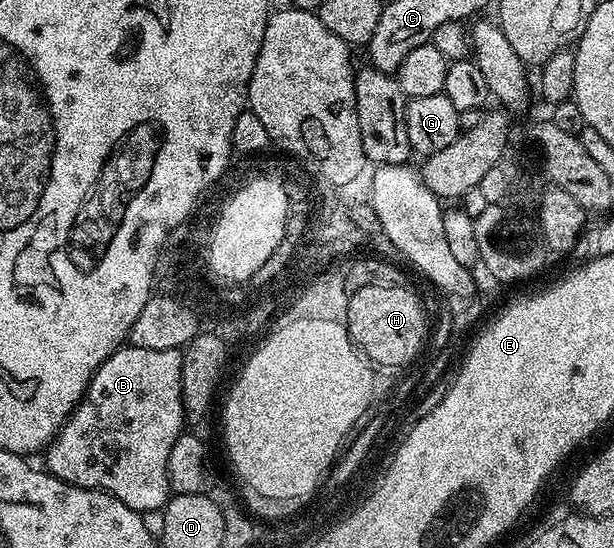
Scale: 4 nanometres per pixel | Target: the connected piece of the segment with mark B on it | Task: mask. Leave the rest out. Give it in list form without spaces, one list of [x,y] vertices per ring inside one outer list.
[[[122,346],[112,352],[107,362],[95,370],[89,389],[44,453],[47,471],[68,484],[99,488],[119,498],[123,506],[131,506],[131,510],[142,514],[164,509],[171,495],[167,458],[171,458],[171,446],[183,435],[181,427],[187,424],[181,397],[181,354],[180,348],[145,350],[132,346]]]

